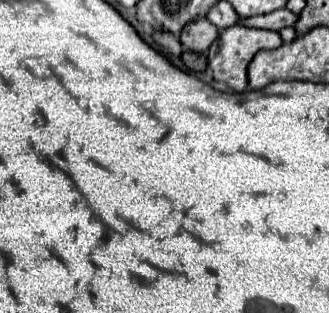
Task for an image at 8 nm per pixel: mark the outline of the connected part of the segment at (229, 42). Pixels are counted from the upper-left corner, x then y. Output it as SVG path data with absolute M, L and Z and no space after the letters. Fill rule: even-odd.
M229 26L225 28L219 38L211 44L209 48L209 68L213 70L213 78L225 82L233 92L245 92L247 88L247 66L253 60L253 56L259 50L271 50L271 48L279 48L283 44L279 32L271 32L271 30L257 30L257 28L245 28L245 26Z

